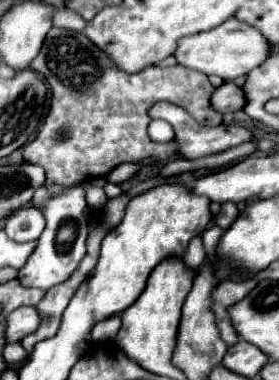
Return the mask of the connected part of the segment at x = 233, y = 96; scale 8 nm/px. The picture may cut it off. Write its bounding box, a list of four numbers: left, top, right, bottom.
[210,83,246,113]

